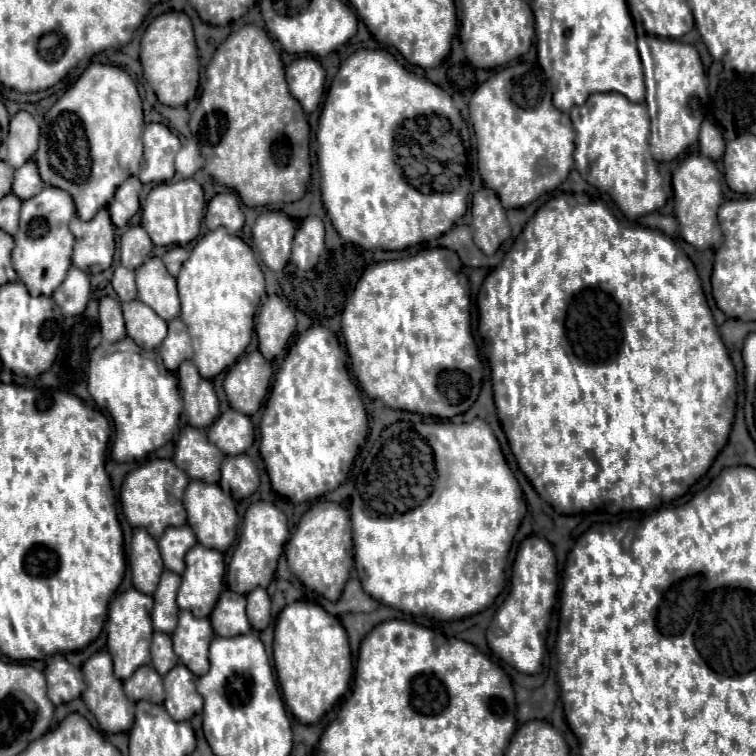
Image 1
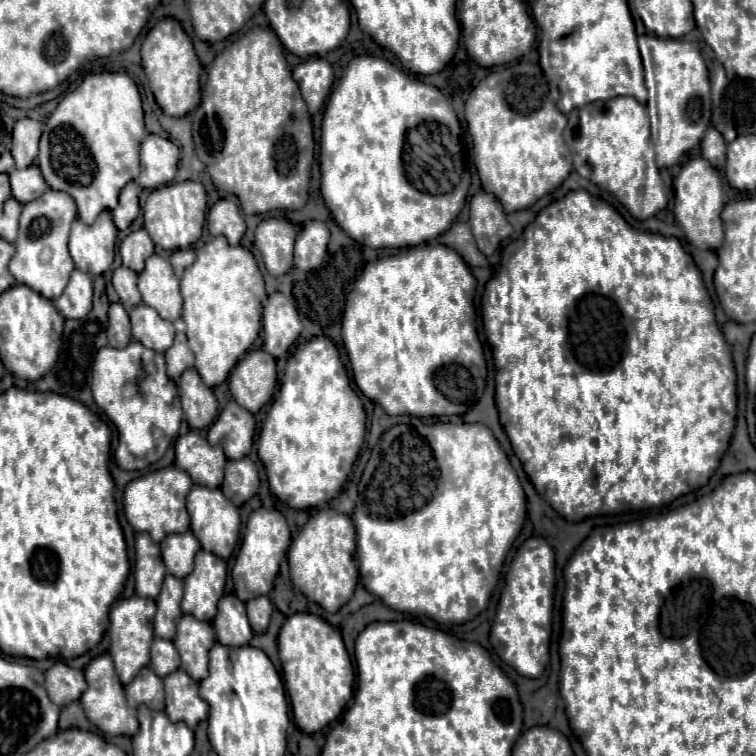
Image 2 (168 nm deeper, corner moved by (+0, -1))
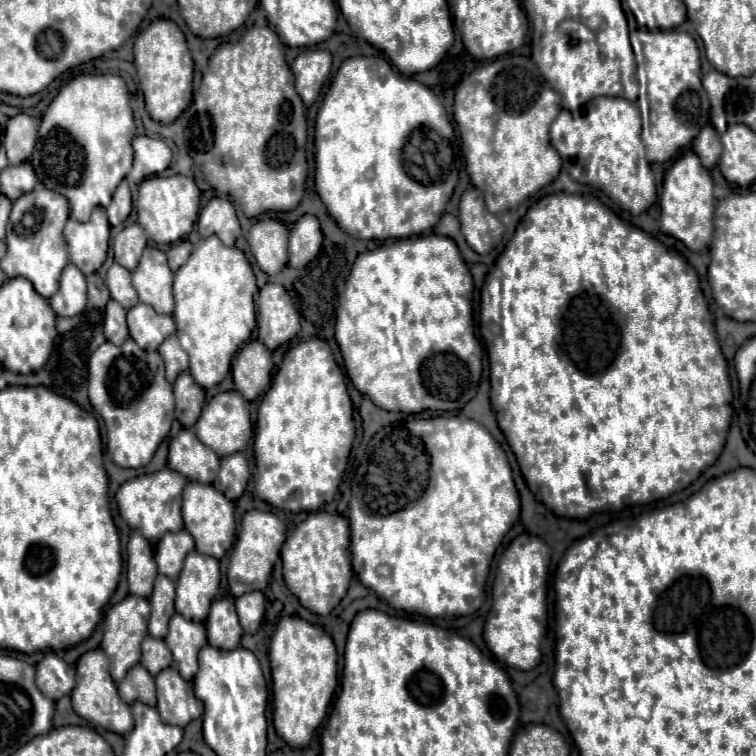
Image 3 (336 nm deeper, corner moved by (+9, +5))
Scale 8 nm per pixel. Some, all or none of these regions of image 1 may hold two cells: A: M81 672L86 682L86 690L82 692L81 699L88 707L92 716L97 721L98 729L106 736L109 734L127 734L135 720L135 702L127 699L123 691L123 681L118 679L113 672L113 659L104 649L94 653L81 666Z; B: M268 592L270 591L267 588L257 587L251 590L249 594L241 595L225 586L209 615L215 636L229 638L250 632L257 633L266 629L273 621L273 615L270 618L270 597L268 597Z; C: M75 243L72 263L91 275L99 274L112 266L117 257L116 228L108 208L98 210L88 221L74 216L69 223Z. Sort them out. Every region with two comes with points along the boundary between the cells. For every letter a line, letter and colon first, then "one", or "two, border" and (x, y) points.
A: one
B: two, border (245, 595), (245, 614), (248, 624), (253, 631)
C: one

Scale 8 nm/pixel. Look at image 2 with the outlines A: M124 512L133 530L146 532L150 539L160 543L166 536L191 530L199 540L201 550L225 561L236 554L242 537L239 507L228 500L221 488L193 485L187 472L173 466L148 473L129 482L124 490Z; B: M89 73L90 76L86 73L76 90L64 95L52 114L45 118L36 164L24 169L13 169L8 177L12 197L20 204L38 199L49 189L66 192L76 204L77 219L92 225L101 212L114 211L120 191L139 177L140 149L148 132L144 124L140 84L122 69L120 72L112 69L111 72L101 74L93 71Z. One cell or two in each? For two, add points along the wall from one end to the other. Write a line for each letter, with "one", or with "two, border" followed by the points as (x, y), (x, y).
A: two, border (193, 485), (185, 497), (185, 507), (191, 529)
B: two, border (36, 163), (42, 179), (49, 188)

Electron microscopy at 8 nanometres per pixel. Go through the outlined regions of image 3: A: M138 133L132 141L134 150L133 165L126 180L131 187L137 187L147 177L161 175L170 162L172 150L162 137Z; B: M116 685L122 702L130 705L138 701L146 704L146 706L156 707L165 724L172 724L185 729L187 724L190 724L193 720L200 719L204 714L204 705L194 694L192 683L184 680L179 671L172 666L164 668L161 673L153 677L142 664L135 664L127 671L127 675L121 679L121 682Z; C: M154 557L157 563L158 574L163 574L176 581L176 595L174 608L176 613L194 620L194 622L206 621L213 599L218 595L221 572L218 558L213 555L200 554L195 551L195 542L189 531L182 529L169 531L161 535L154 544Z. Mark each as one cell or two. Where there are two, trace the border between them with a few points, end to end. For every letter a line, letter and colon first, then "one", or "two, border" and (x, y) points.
A: one
B: two, border (155, 677), (155, 692), (156, 706)
C: two, border (194, 549), (184, 558), (176, 581)

